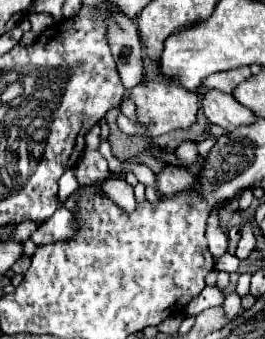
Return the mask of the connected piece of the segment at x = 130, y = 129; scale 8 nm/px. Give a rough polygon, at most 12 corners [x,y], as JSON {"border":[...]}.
{"border":[[148,80],[128,90],[136,118],[124,134],[158,138],[196,122],[202,96]]}

